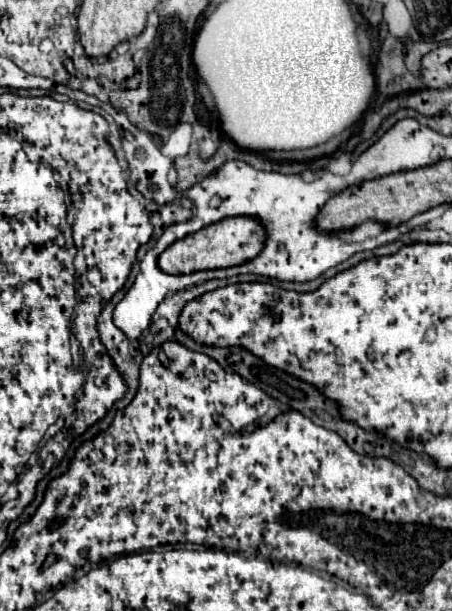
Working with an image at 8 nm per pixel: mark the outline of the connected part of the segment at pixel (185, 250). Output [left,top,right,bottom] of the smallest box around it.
[159,217,265,275]

